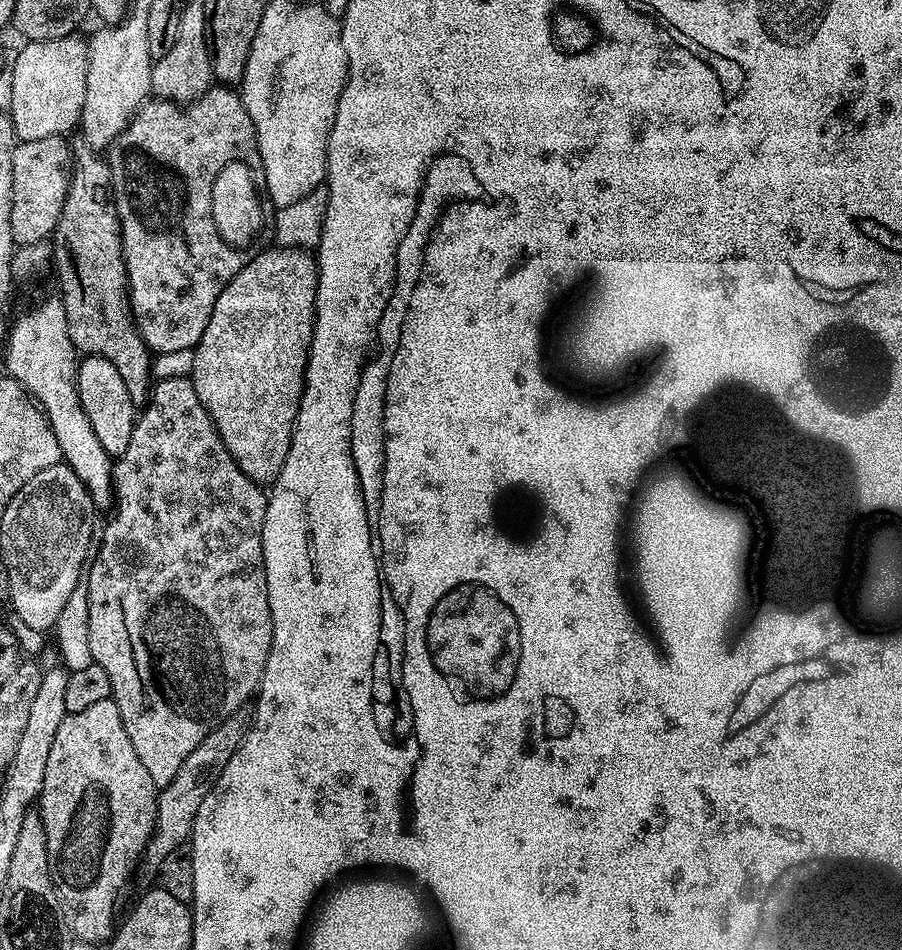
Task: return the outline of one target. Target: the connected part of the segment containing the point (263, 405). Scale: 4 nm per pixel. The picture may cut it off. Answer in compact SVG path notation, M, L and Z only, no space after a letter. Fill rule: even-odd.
M279 246L269 247L267 250L258 253L249 264L242 266L238 274L218 294L218 302L214 302L214 310L210 314L210 322L202 334L202 338L195 346L192 356L192 373L190 379L194 390L198 394L198 402L206 406L226 450L238 462L238 466L248 475L254 483L261 486L271 485L276 479L276 475L282 470L286 462L286 454L290 454L290 442L292 441L292 431L298 418L300 409L300 399L304 393L304 375L308 365L308 351L310 342L314 334L314 322L316 321L316 287L318 286L318 272L316 270L316 258L311 251L302 248L284 248Z

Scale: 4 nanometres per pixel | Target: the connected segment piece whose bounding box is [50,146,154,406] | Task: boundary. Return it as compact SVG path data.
M80 146L80 149L75 149L75 160L70 168L68 177L68 193L66 194L66 202L62 206L62 214L58 218L58 226L56 231L50 237L50 252L54 257L54 268L56 264L56 276L60 279L60 292L58 298L64 303L66 310L66 326L70 330L70 342L76 347L77 353L80 354L95 354L106 358L106 362L110 362L110 366L114 366L114 370L118 370L122 382L126 382L126 391L129 392L130 398L137 404L143 406L147 404L149 395L152 391L154 383L154 375L152 376L152 360L153 353L149 352L144 344L144 340L140 337L140 332L136 329L136 321L132 318L132 308L128 303L128 271L124 265L124 247L122 246L122 238L120 237L120 219L116 216L116 206L110 195L112 191L112 175L108 169L107 163L103 159L100 160L99 155L94 154L93 149L87 146Z

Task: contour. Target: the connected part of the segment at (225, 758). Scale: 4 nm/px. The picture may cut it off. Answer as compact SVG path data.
M247 707L238 709L234 715L221 722L213 732L206 734L206 738L202 738L202 742L198 742L198 746L194 746L190 754L186 754L186 762L182 762L178 774L174 774L174 782L159 789L156 797L156 828L152 831L152 839L144 848L142 863L138 868L138 872L142 875L155 877L162 858L166 858L170 850L185 847L189 843L198 806L202 806L206 794L210 794L226 762L230 762L230 758L243 742L249 723L249 709Z

